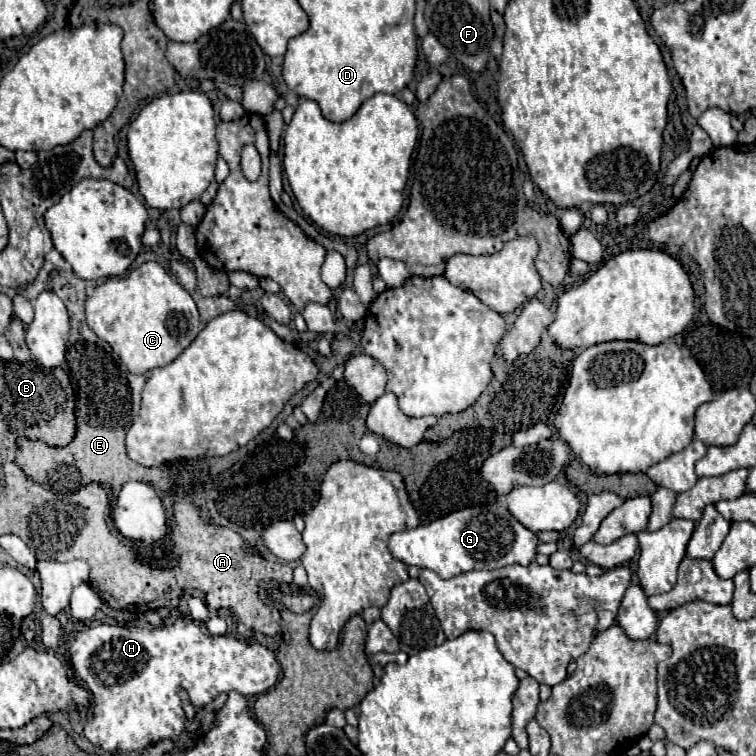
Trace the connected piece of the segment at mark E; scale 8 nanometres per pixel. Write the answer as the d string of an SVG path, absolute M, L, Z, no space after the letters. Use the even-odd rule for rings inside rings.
M69 342L67 344L66 371L76 394L75 416L77 434L65 448L51 448L39 440L17 440L15 464L35 482L45 484L57 492L75 492L87 484L109 484L113 492L129 480L151 484L159 496L171 492L167 486L167 468L147 468L129 460L125 452L125 432L131 426L131 392L125 372L121 372L111 348L105 342ZM97 374L97 378L95 378ZM97 402L97 410L95 410Z

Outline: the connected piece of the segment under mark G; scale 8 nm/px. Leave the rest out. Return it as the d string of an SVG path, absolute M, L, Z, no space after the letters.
M489 504L451 512L429 524L419 524L389 538L391 554L407 566L429 568L441 578L453 578L471 570L495 570L511 564L529 566L537 556L537 534L511 516L505 506Z

